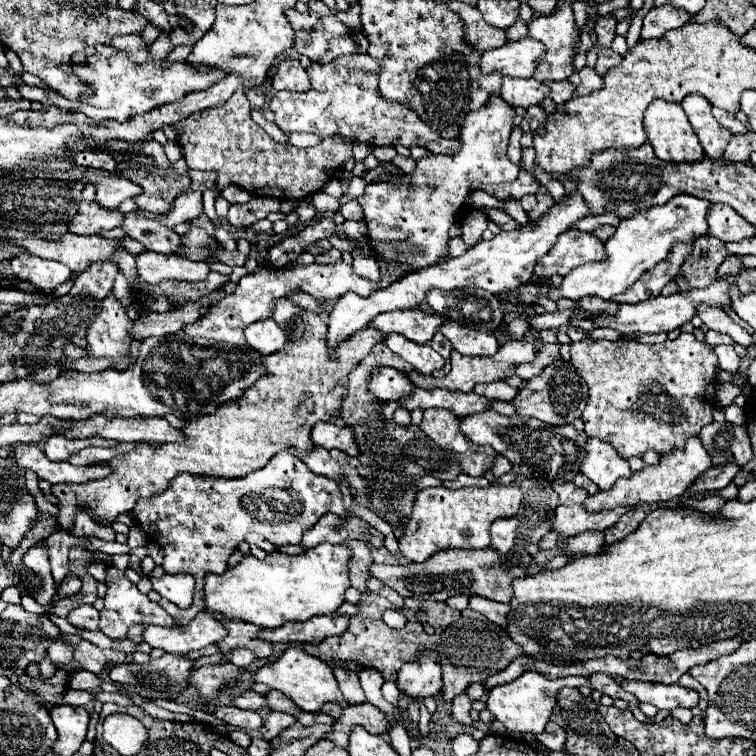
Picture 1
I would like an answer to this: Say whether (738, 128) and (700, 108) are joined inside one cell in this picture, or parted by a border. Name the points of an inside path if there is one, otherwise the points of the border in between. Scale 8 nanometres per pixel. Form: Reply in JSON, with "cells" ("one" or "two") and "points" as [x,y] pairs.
{"cells":"two","points":[[712,107],[713,118],[723,128],[727,128],[727,130],[730,130],[732,132],[732,135]]}

